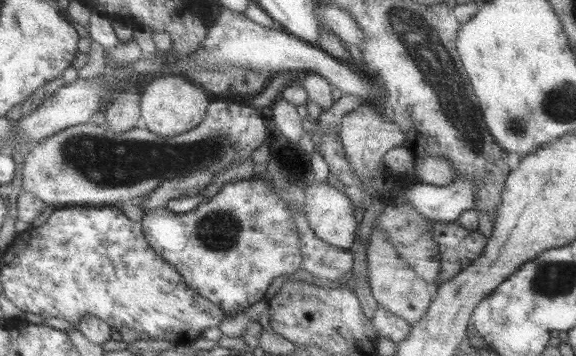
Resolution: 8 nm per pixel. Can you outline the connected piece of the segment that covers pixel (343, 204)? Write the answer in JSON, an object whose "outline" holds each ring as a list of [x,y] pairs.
{"outline":[[[327,182],[309,185],[304,189],[306,194],[304,212],[308,225],[317,238],[332,244],[348,249],[355,240],[356,220],[355,212],[351,206],[350,198],[338,188]]]}

